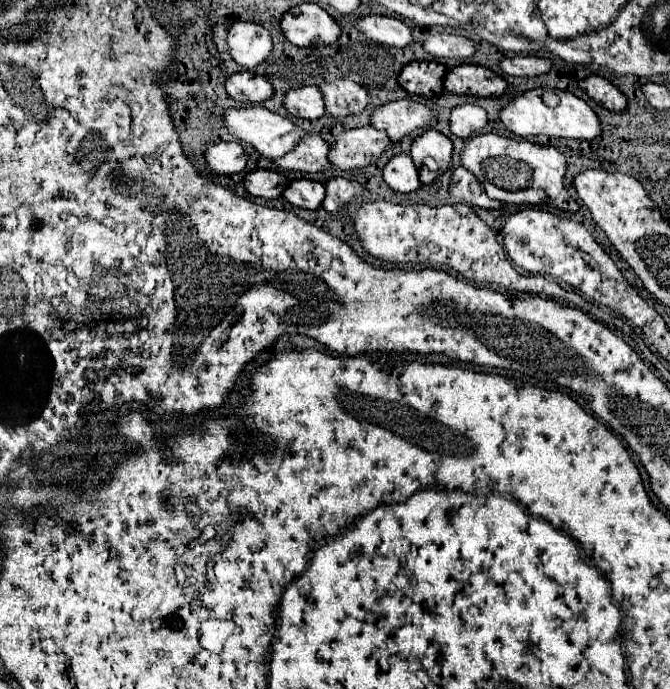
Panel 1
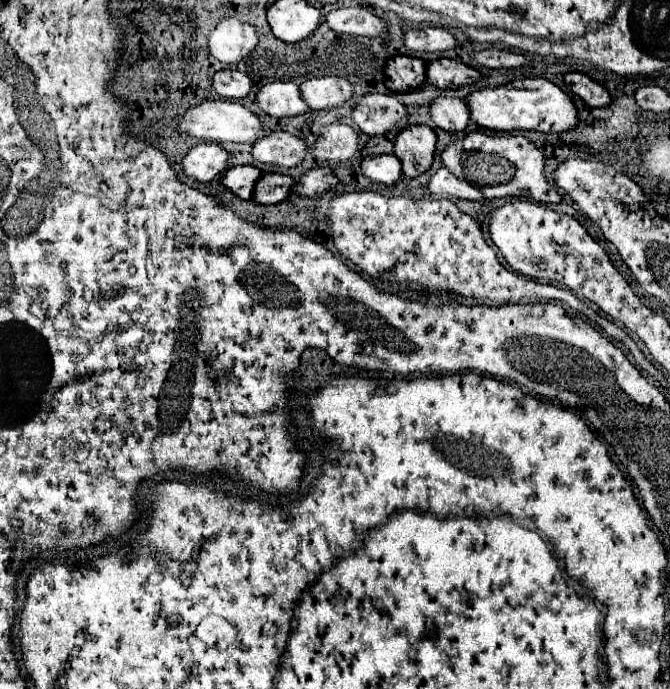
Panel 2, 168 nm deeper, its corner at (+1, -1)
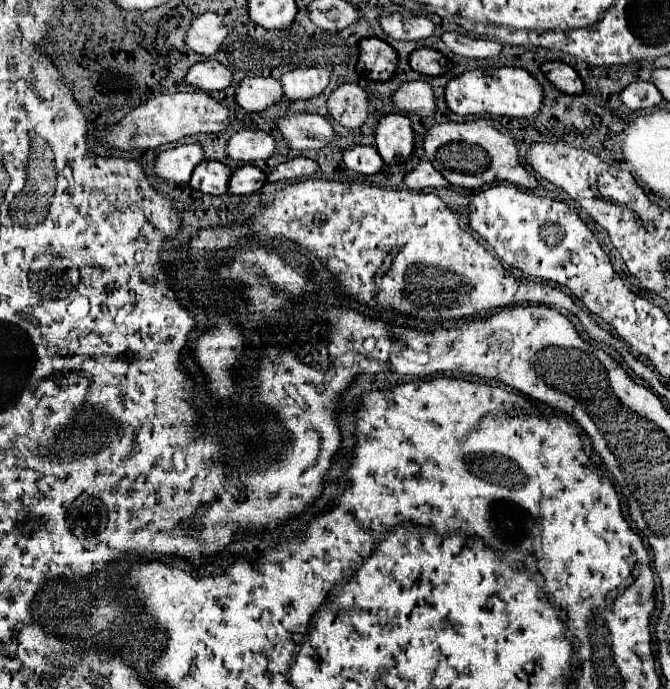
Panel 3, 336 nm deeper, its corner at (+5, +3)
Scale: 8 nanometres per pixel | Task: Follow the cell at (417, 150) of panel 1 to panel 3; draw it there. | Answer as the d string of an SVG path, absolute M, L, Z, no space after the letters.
M388 114L376 128L376 150L386 164L404 164L414 154L414 128L410 118Z

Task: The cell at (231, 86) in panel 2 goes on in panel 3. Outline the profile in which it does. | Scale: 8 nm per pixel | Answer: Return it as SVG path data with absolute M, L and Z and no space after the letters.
M206 60L206 62L194 64L188 70L186 82L192 86L198 86L204 92L218 92L218 90L226 90L232 84L232 74L220 62Z

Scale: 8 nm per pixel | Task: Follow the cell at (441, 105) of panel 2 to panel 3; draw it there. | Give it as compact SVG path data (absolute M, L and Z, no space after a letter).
M422 80L402 84L400 90L394 94L394 104L400 110L408 110L422 118L432 118L438 114L434 90L428 82L422 82Z

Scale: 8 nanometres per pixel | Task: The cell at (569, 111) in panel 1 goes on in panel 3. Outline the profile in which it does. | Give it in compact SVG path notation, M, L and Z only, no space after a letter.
M522 68L470 70L448 82L446 102L448 108L460 116L492 114L492 116L510 116L510 118L530 118L540 114L544 106L544 90L540 82Z

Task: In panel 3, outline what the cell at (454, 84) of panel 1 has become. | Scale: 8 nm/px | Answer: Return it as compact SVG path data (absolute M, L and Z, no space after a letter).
M418 48L410 54L412 70L426 74L426 76L440 76L448 72L448 60L444 54L432 48Z

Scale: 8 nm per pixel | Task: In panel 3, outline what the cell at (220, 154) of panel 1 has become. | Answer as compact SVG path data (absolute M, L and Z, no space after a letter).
M184 144L158 154L156 174L164 180L186 184L192 178L194 168L202 160L204 160L204 148L200 144Z

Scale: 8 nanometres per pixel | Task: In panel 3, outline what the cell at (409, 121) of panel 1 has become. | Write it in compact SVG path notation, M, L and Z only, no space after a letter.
M358 84L338 86L328 98L328 108L334 120L338 120L344 128L358 128L370 116L368 94Z

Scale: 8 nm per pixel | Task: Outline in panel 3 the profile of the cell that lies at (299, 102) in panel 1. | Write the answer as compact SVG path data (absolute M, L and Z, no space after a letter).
M244 78L236 90L236 102L248 112L262 112L284 100L282 82L276 78Z

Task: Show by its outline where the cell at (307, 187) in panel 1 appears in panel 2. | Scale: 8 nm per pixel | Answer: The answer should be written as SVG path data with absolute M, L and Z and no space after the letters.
M264 174L260 182L256 182L252 200L258 204L278 204L282 202L294 186L294 178L282 174Z

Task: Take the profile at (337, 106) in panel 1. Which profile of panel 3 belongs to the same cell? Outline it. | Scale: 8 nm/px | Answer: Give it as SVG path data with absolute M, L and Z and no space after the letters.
M300 68L280 78L288 100L310 100L326 90L330 72L324 68Z

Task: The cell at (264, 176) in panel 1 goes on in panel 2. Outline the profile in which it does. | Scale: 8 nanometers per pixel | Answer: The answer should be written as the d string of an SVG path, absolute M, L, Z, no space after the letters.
M234 166L234 168L228 168L220 182L230 190L234 192L238 198L242 200L250 200L252 198L252 188L256 184L256 180L262 176L262 172L254 166Z

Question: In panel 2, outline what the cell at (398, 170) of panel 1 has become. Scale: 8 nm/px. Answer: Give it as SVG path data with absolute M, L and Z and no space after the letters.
M394 154L368 156L360 162L360 170L366 178L382 184L396 184L402 178L402 164Z

